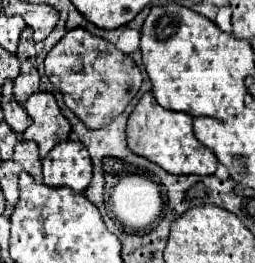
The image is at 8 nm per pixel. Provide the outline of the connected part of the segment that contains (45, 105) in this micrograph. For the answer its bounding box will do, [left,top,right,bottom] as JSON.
[22,91,70,159]

